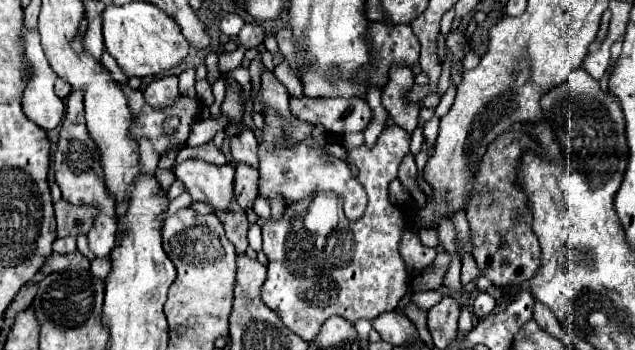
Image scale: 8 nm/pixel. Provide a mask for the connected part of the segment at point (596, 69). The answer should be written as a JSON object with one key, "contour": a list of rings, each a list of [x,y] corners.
{"contour":[[[602,42],[602,46],[600,46],[598,52],[586,56],[586,60],[584,60],[584,70],[586,70],[594,80],[602,80],[606,68],[608,68],[608,62],[610,62],[610,48],[612,48],[612,44]]]}

